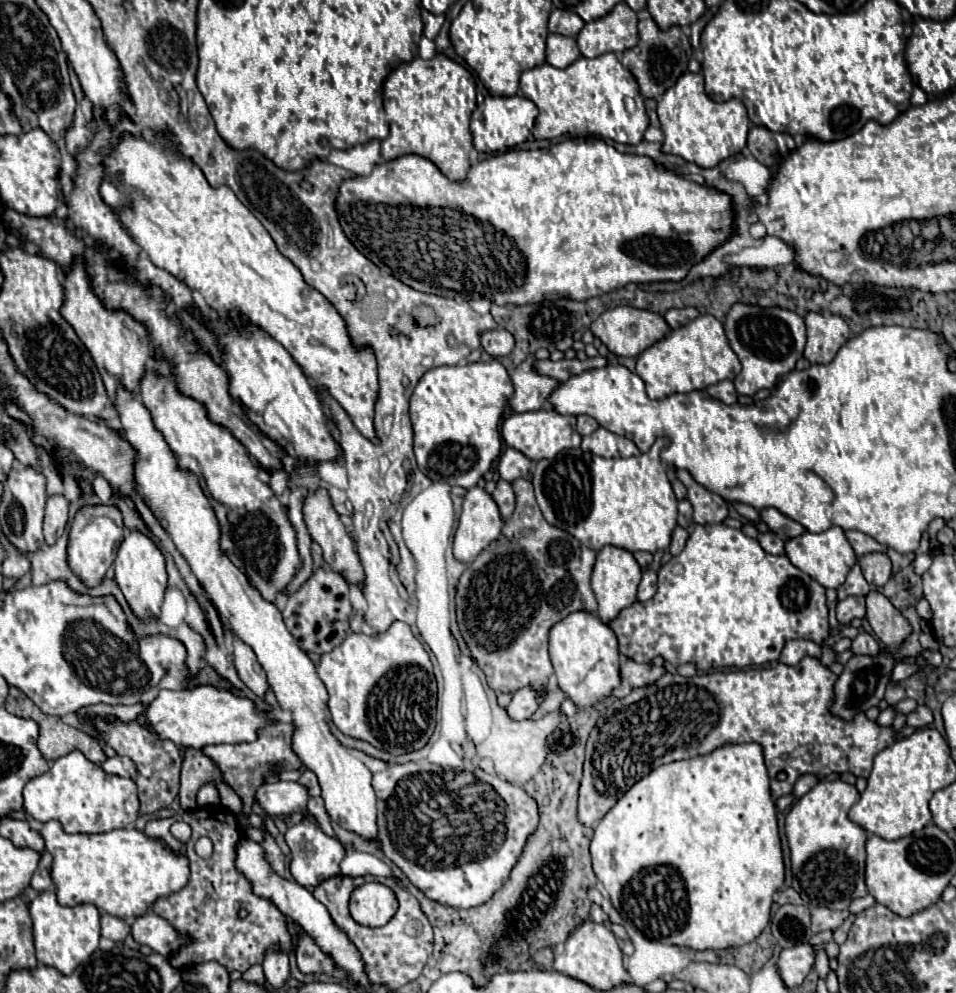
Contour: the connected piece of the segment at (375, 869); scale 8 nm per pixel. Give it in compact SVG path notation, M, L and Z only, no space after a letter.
M350 851L346 855L346 859L342 861L342 873L344 875L350 875L350 877L362 877L362 875L372 875L372 877L390 877L394 879L400 887L402 881L392 873L392 869L378 857L370 855L370 853L356 853L356 851Z

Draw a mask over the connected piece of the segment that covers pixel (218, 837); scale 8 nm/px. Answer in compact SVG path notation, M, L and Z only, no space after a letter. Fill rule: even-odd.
M222 805L196 807L192 811L180 811L178 815L168 819L152 819L146 823L144 833L150 837L162 837L170 849L178 851L182 843L170 833L170 825L174 821L186 821L192 827L192 837L184 845L190 859L190 881L178 893L170 897L160 897L152 905L152 911L164 917L180 933L190 935L190 931L186 929L188 927L196 929L198 937L202 939L194 939L194 943L182 947L174 957L170 957L170 963L174 963L174 967L178 969L184 969L214 959L222 963L228 971L236 969L244 973L250 965L262 963L266 947L274 943L282 947L282 951L286 953L292 951L292 941L286 929L284 915L278 911L278 907L272 901L258 897L252 891L250 881L236 869L236 845L242 837L242 829L238 825L236 815ZM200 837L208 837L214 843L214 853L210 859L200 859L194 851L194 843ZM242 907L246 907L248 911L246 919L238 919L238 909Z

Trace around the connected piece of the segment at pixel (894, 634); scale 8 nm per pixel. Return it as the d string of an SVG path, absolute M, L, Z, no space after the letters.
M870 591L866 595L866 621L876 637L890 649L898 649L910 635L910 625L904 615L880 591Z

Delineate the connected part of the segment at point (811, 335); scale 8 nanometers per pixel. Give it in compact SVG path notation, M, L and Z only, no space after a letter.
M810 313L804 317L808 329L808 341L804 357L810 363L830 363L842 343L846 343L848 323L838 315Z

